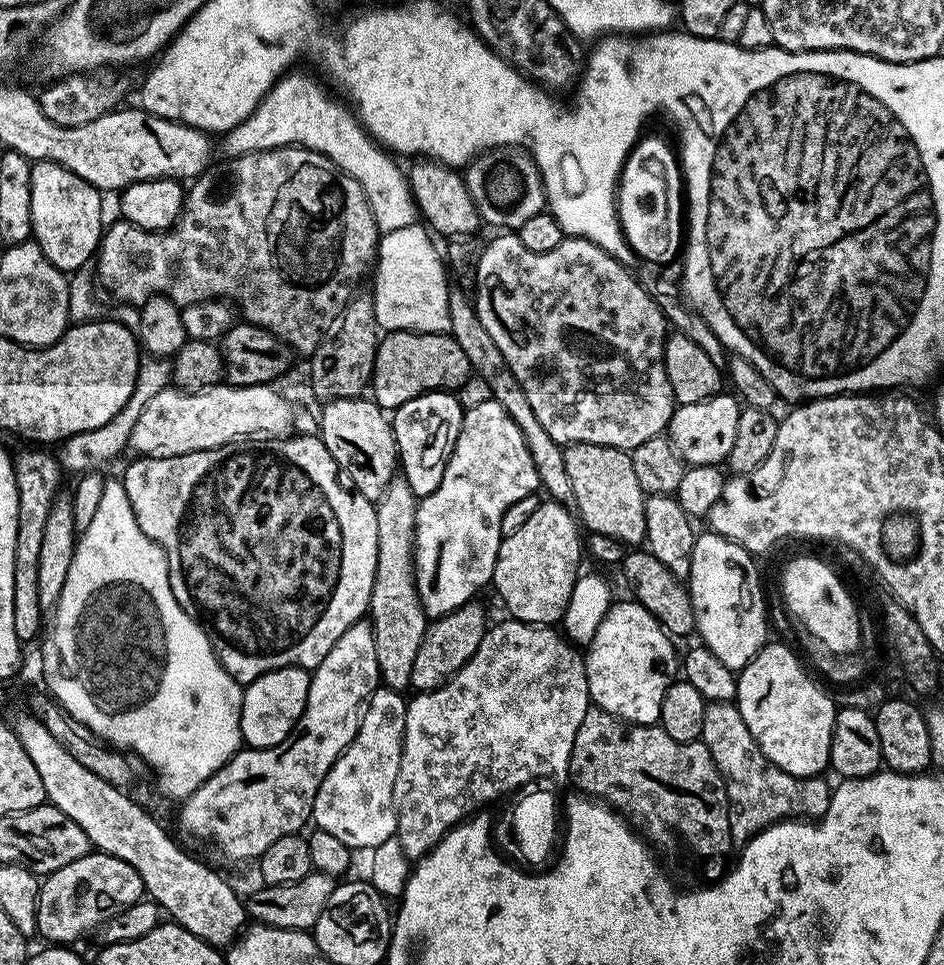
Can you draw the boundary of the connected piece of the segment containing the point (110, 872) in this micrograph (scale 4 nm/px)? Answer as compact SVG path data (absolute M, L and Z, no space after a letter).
M95 850L62 866L41 881L37 933L52 944L74 944L145 895L141 875L120 858Z

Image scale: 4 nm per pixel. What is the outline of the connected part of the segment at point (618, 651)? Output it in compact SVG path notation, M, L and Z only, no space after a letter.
M625 598L621 604L613 603L602 618L593 640L586 646L584 669L588 679L589 701L629 724L655 725L660 718L662 698L678 672L678 652L676 656L676 648L672 644L675 644L673 637L641 604L631 598Z

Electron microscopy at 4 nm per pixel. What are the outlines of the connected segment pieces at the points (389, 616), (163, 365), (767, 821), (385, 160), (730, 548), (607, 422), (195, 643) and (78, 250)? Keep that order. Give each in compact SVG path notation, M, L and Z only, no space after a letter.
M402 474L393 476L379 500L375 501L378 518L378 566L374 570L374 586L368 612L374 634L374 648L378 650L378 670L383 687L393 688L401 694L412 688L410 674L414 671L414 658L418 655L422 638L430 623L430 617L424 613L416 589L414 553L417 503L418 498L410 490L410 482L406 482Z
M147 354L141 355L138 378L134 382L134 394L130 394L130 398L126 398L126 406L122 406L122 410L118 410L118 414L114 414L114 418L110 418L110 422L106 422L106 426L98 426L98 430L74 434L68 440L63 441L59 445L60 452L58 451L61 469L96 470L101 467L99 464L103 460L118 455L122 450L125 451L134 424L141 417L142 410L145 409L147 402L154 394L158 394L159 391L171 384L172 366L167 359Z
M708 703L699 741L706 746L706 750L710 750L714 766L718 766L724 776L728 803L731 805L728 813L733 845L747 844L763 828L769 828L771 824L778 824L782 820L819 818L826 814L826 810L830 810L833 785L828 785L823 775L795 776L774 766L774 762L762 754L746 722L742 722L742 714L735 703Z
M292 70L281 76L273 88L262 98L262 102L256 107L254 114L250 114L250 118L246 118L236 128L231 128L227 132L223 137L225 157L235 158L244 156L247 152L265 152L271 148L293 146L309 148L330 158L330 162L334 162L343 172L350 174L350 178L354 178L354 182L358 182L358 186L362 186L362 190L366 194L366 202L370 202L374 222L381 234L402 230L402 226L417 223L416 200L408 185L405 169L399 168L392 161L395 159L369 136L368 131L354 115L351 107L345 106L335 95L332 97L314 77L296 71Z
M704 530L697 535L694 542L690 574L686 581L694 606L696 632L704 639L701 640L703 647L708 648L714 658L720 659L723 664L734 670L746 667L770 640L768 612L764 609L764 592L760 589L760 572L752 560L755 560L753 553L738 546L733 540L727 540L725 536L720 536L714 531Z
M496 235L498 236L492 241L489 239L485 243L484 253L476 267L474 289L476 313L482 326L486 326L487 332L490 333L490 338L494 338L498 350L502 350L502 358L506 358L510 370L514 370L514 378L518 378L522 390L526 390L526 399L530 402L530 407L534 409L538 422L542 422L546 434L550 434L550 438L554 438L554 442L562 446L594 442L602 446L614 446L625 450L642 446L646 438L661 435L667 429L668 423L672 421L674 401L664 365L664 341L670 325L665 319L663 310L657 304L656 297L640 284L631 271L627 272L629 269L625 265L619 264L610 253L602 250L599 244L584 240L580 236L565 238L561 244L554 246L554 250L546 250L546 254L534 254L534 250L526 250L526 246L522 246L519 235Z
M105 479L102 502L98 502L98 511L94 513L90 526L86 526L86 530L79 533L74 562L70 562L70 574L66 574L66 586L62 586L62 598L58 598L51 616L52 625L49 628L47 625L42 636L44 645L40 648L40 656L44 659L44 680L48 683L47 691L64 707L68 715L80 724L85 724L105 744L127 750L131 755L139 756L147 767L149 764L156 771L156 784L162 795L169 796L170 799L176 800L175 802L182 802L190 794L194 794L194 790L198 790L198 786L211 778L227 760L231 760L241 751L240 711L244 688L220 665L220 659L216 656L204 627L194 618L190 618L190 614L186 614L182 606L178 606L178 598L174 598L174 590L170 590L166 554L157 544L153 544L150 538L146 538L146 534L142 534L130 506L130 498L119 479Z
M37 160L30 174L30 210L32 236L46 258L65 274L85 267L95 257L102 229L105 227L104 208L100 205L100 189L90 186L78 174L49 160Z

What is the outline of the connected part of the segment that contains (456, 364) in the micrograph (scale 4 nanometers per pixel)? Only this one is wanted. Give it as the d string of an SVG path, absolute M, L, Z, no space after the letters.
M392 330L376 346L370 392L381 408L395 410L423 392L459 389L469 375L470 365L466 354L462 354L462 346L458 346L452 335Z

